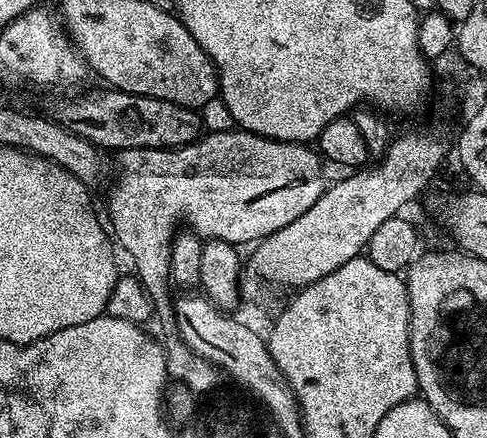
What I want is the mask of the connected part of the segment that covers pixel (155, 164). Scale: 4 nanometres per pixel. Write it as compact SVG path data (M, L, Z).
M245 131L207 132L191 145L181 145L179 149L124 149L117 157L118 186L111 191L110 202L106 205L110 212L109 228L117 248L121 252L123 249L134 260L133 272L149 293L155 322L158 321L165 336L162 346L167 376L180 380L178 382L191 389L212 385L216 381L213 368L196 355L178 334L174 295L170 293L170 243L181 226L178 224L186 220L190 224L187 226L203 239L215 237L239 247L257 243L280 231L280 227L288 227L288 223L300 219L300 215L304 215L304 211L320 199L322 190L328 185L328 181L322 178L323 158L309 144L273 141L270 137L257 137Z

